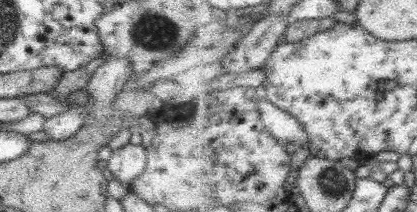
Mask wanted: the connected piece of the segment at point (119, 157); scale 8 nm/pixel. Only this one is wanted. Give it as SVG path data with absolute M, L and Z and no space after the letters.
M124 145L122 148L112 150L107 164L107 170L113 179L130 185L131 181L145 169L145 149L141 145Z

